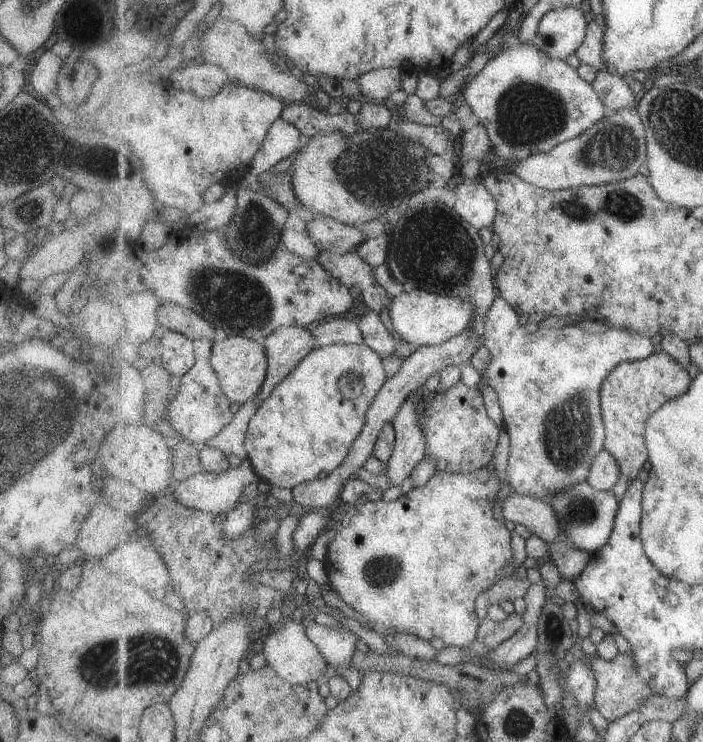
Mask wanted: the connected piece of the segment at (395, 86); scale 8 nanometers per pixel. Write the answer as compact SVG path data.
M383 68L365 74L357 80L360 94L364 101L388 103L389 96L401 90L403 84L402 71L393 68Z

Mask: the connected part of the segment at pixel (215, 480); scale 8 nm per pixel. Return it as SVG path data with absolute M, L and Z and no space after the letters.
M246 459L237 468L230 467L223 473L211 473L202 471L197 475L191 476L188 480L175 483L176 498L184 506L191 509L198 509L215 515L229 514L244 499L245 488L251 483L259 483L261 478L257 475L251 460Z

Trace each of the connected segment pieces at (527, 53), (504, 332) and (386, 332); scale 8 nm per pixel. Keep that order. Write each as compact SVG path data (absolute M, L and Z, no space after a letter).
M514 40L507 49L493 57L474 78L464 85L461 101L472 110L478 121L488 131L497 156L507 164L528 158L534 153L550 152L557 144L583 135L605 116L605 104L592 84L586 82L577 68L571 68L566 60L551 59L530 43Z
M499 295L496 302L493 304L492 310L489 312L488 320L483 322L482 326L482 332L485 338L484 346L491 354L491 362L481 375L487 375L487 382L489 382L489 385L498 393L502 403L506 430L510 437L510 450L505 477L511 489L521 495L540 497L547 502L551 502L550 496L556 491L561 491L562 489L567 489L568 487L587 481L589 470L593 465L594 459L597 457L597 454L600 454L604 450L606 429L602 418L600 393L605 378L608 378L608 375L612 373L621 362L639 361L652 356L660 350L660 344L655 345L655 342L653 342L648 335L641 335L640 333L609 329L604 334L593 334L593 332L583 332L583 330L576 325L555 329L538 329L538 331L533 334L527 334L523 326L519 326L519 317L520 315L515 311L514 306L509 304L502 295Z
M369 308L358 324L364 335L364 344L366 346L375 350L383 359L393 355L393 348L398 342L393 338L391 330L385 326L385 322L381 320L379 312Z

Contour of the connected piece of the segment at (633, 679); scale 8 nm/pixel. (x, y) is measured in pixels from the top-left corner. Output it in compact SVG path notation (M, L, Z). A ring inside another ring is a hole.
M576 643L568 649L565 658L571 663L576 659L585 659L588 663L592 664L598 681L598 690L595 696L596 708L601 712L602 717L610 724L635 711L647 697L653 695L650 687L641 681L630 654L619 654L613 662L606 662L604 659L601 659L598 654L595 657L589 657L583 652L581 643Z

